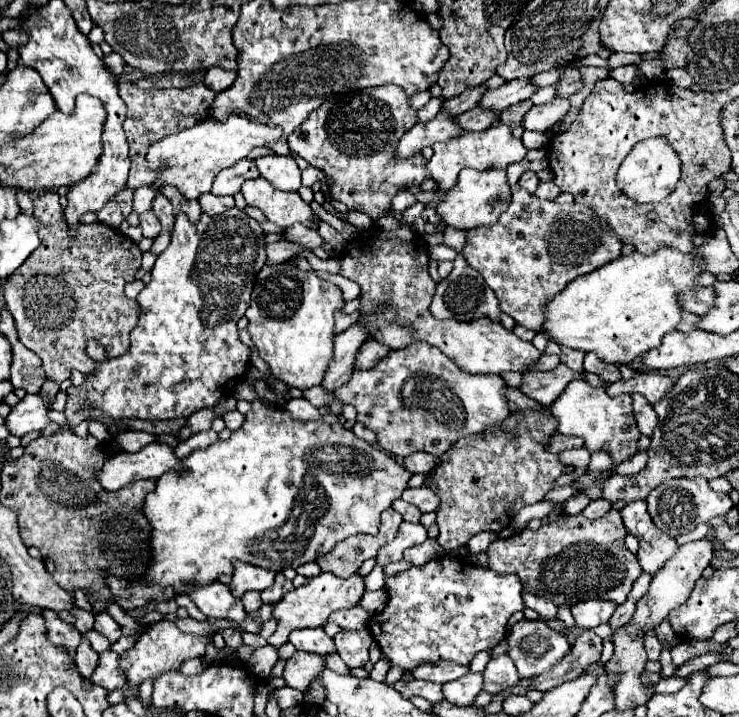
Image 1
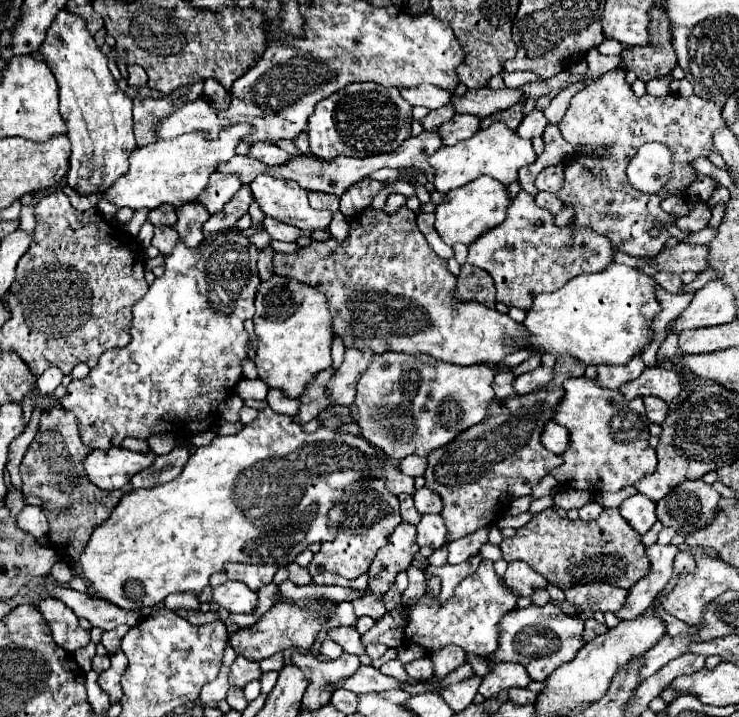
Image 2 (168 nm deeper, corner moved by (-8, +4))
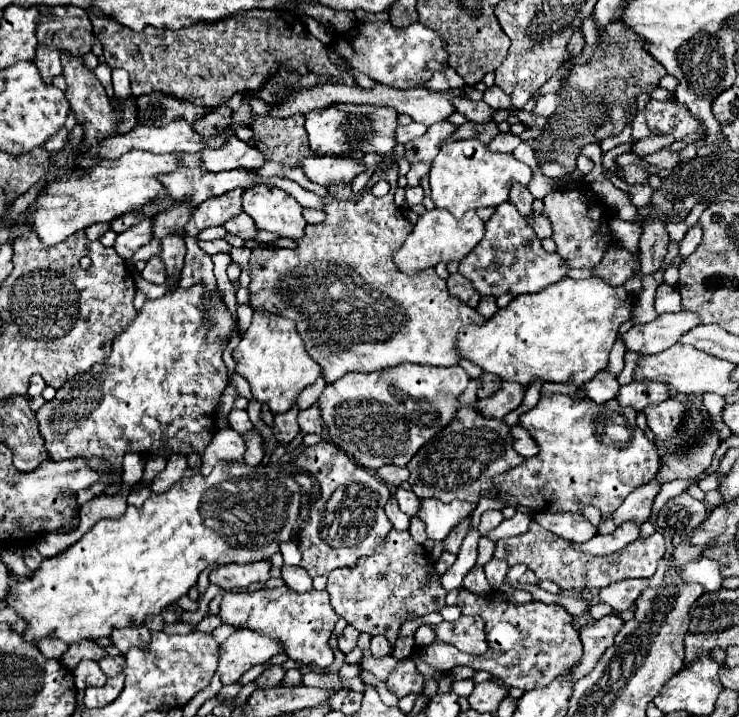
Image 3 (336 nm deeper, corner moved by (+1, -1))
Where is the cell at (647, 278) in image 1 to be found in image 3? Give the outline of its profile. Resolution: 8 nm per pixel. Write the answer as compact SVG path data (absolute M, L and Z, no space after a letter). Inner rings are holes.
M563 278L537 294L515 296L483 324L469 324L457 332L457 352L483 372L525 388L533 380L583 386L609 362L619 326L631 318L633 298L623 286L609 286L601 278Z

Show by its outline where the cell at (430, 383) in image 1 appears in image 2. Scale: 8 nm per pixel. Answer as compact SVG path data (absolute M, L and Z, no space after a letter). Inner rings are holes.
M374 355L372 363L356 383L352 415L362 429L362 437L380 447L388 457L428 457L434 449L448 445L462 431L488 417L490 403L496 397L492 389L494 377L496 371L482 363L462 367L438 361L430 355Z

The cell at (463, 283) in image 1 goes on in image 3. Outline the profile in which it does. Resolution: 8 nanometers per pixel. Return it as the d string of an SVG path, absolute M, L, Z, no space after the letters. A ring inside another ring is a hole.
M459 272L449 276L449 280L447 280L447 288L449 288L449 292L451 292L453 296L457 296L461 302L469 304L471 308L475 308L475 306L479 304L481 294L477 294L477 290L473 288L473 284L471 284L467 278L463 278Z

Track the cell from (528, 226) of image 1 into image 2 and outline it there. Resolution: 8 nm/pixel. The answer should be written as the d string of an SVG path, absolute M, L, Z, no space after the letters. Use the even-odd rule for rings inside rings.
M522 189L510 203L504 223L486 231L468 247L468 263L492 275L500 303L530 311L536 295L556 291L576 275L604 271L614 261L614 253L610 239L594 233L594 229L556 225L554 215L538 207L534 197Z

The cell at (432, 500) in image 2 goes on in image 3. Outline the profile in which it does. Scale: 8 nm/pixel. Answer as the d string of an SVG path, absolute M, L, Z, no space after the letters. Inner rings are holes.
M427 498L427 500L421 500L421 512L417 516L425 522L427 536L435 542L441 542L451 532L451 528L457 526L461 518L469 518L475 508L477 504L471 504L471 502L453 500L445 504L441 500Z

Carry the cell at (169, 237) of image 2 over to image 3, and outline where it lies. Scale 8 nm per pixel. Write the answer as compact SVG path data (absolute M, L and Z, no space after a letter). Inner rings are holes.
M159 256L151 258L145 266L145 270L141 272L141 276L151 284L165 284L165 266L163 266L161 258Z

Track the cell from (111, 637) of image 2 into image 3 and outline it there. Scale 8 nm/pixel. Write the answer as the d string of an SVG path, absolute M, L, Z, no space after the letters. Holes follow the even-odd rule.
M105 656L99 662L99 666L109 678L113 678L113 674L121 674L125 670L125 658L123 656Z

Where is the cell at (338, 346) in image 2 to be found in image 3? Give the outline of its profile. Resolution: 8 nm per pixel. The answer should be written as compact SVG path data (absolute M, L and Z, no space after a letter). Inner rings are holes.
M319 378L313 386L307 386L307 388L303 390L303 394L297 396L297 408L299 408L299 410L305 410L307 406L313 406L313 404L317 402L317 398L321 396L323 388L325 388L325 380L323 380L323 378Z

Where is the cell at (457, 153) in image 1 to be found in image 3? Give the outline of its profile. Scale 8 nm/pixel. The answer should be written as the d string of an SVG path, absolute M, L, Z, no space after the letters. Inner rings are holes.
M477 138L459 140L441 146L437 158L433 160L429 172L431 200L435 208L449 210L455 218L461 218L467 210L477 210L485 206L499 206L507 202L509 190L515 182L527 186L533 178L531 168L513 158L513 154L493 154Z

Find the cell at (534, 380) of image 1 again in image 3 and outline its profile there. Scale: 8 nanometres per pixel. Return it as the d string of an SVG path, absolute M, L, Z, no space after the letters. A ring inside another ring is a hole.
M503 382L503 388L499 392L495 392L485 400L479 400L475 408L487 418L503 418L523 402L523 396L525 396L523 386L513 382Z

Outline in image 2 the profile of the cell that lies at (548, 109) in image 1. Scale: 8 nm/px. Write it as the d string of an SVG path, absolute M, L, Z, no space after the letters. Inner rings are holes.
M534 109L534 111L530 111L524 117L524 121L520 123L520 127L518 127L516 133L520 137L524 137L524 139L534 139L534 137L540 137L544 133L544 127L546 125L548 125L548 119L544 117L544 111Z

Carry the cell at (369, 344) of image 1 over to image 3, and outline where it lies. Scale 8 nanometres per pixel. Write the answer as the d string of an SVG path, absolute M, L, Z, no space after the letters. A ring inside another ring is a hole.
M311 406L309 410L301 410L299 412L299 426L301 426L301 434L321 434L323 430L323 420L319 416L319 408Z

